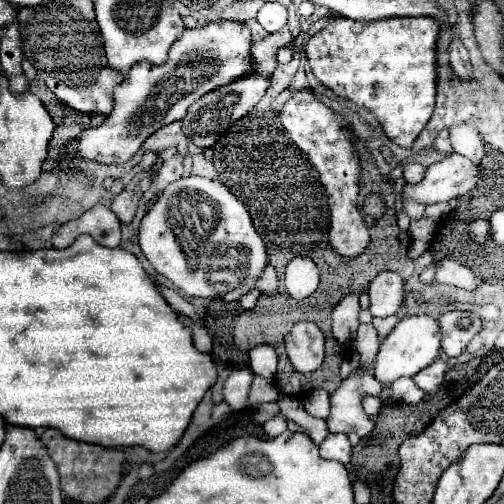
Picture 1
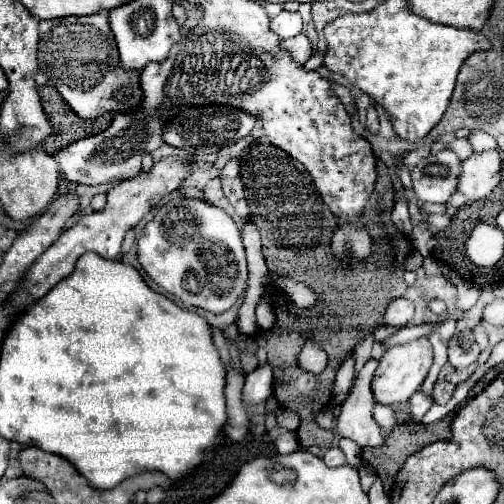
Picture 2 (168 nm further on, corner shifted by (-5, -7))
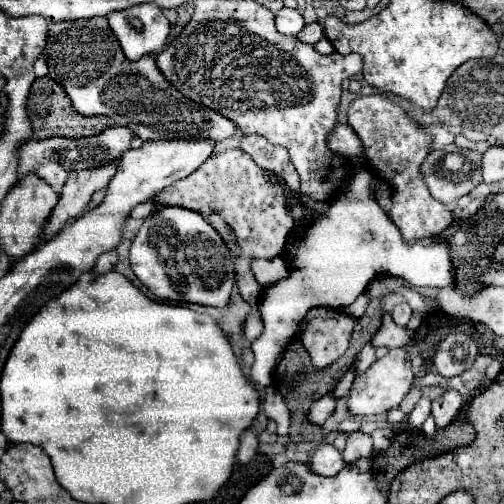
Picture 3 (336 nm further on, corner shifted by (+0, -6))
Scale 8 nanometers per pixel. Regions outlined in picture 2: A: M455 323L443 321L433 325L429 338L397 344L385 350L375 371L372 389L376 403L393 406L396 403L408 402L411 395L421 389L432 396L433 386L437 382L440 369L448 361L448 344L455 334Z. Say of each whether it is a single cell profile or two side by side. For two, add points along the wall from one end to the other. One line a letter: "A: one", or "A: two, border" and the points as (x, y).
A: two, border (429, 338), (428, 341), (433, 348), (433, 358), (420, 388)

